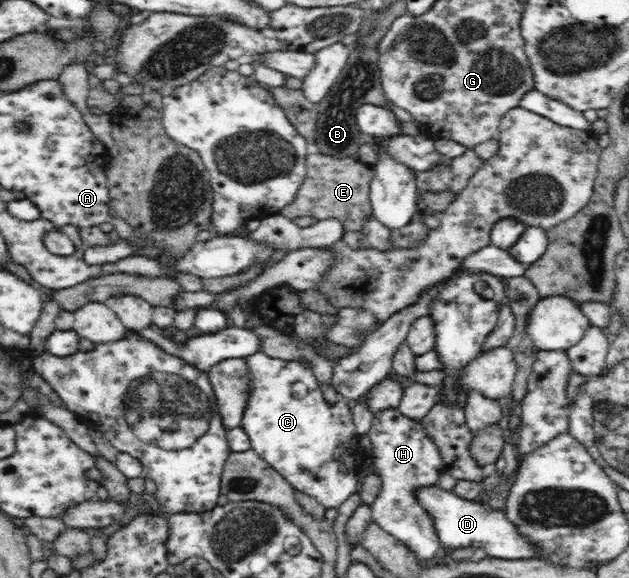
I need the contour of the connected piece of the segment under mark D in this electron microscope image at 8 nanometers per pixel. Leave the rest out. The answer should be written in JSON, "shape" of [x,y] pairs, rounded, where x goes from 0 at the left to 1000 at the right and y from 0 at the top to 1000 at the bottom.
{"shape":[[[695,839],[666,843],[661,862],[668,875],[687,893],[704,955],[731,946],[752,946],[771,950],[779,964],[803,969],[852,964],[846,943],[836,939],[836,933],[820,919],[817,907],[808,901],[798,884],[774,881],[771,872],[734,863],[722,851],[709,849]]]}

